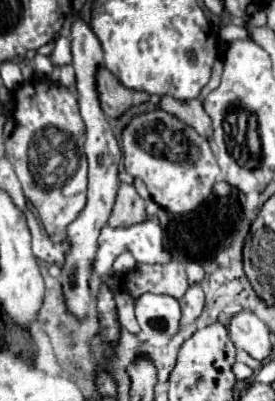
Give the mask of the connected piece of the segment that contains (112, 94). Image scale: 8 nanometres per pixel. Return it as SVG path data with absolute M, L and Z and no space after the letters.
M100 65L96 71L96 91L102 111L112 119L116 119L124 109L150 99L146 91L134 91L124 87L104 65Z

